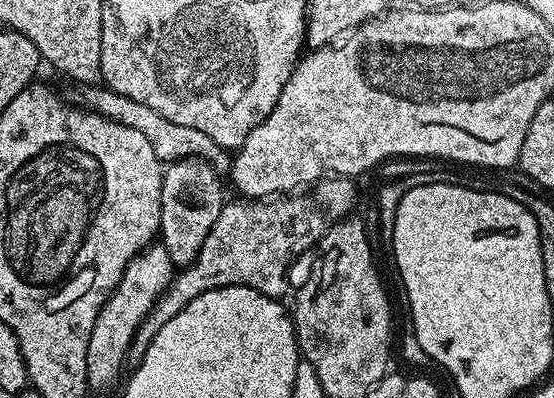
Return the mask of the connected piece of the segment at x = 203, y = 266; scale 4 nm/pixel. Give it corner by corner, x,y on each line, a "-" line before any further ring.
281,196
276,200
226,201
221,207
211,232
207,232
207,240
203,240
203,248
199,248
199,256
190,266
184,267
174,277
172,284
167,286
159,296
159,300
154,302
152,312
141,321
140,337
145,340
152,338
159,328
163,328
163,324
167,324
167,320
171,320
171,316
183,312
183,308
187,308
187,304
195,300
195,296
203,292
211,292
215,288
246,286
263,292
268,298
284,299
284,294
289,290
289,278
285,275
289,265
309,245
312,247
332,223
341,221
343,217
342,211
329,210
326,214
321,214
319,207
308,206
307,203
296,202
295,199
296,197
293,196

